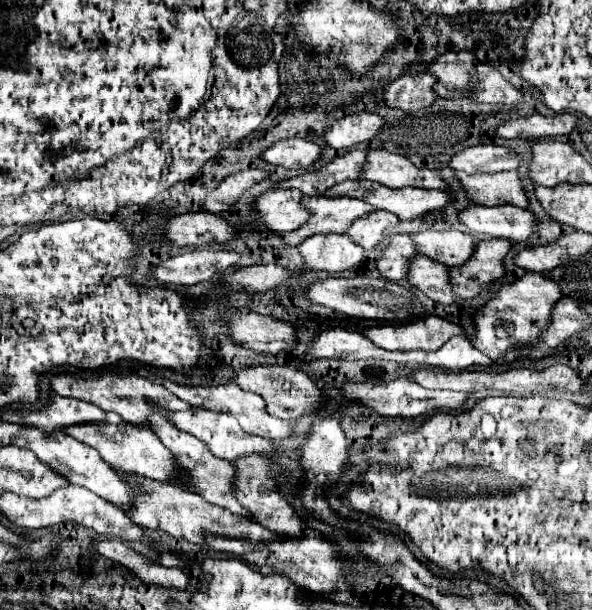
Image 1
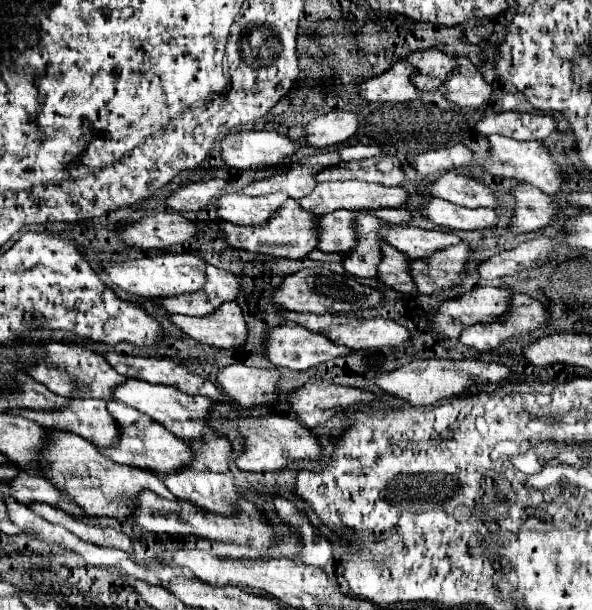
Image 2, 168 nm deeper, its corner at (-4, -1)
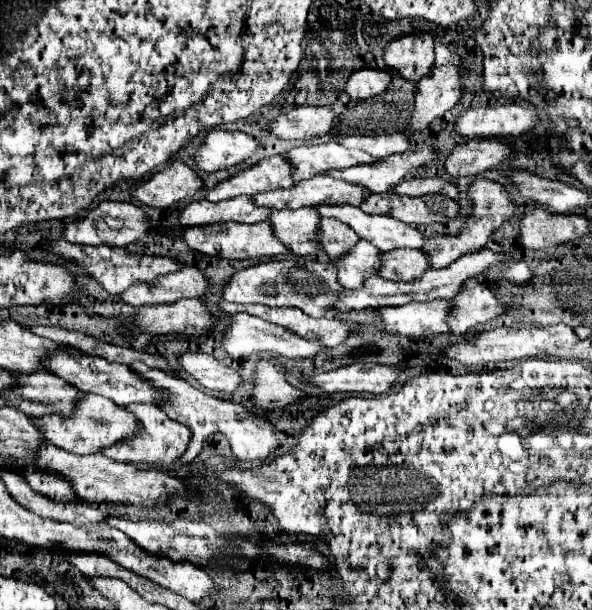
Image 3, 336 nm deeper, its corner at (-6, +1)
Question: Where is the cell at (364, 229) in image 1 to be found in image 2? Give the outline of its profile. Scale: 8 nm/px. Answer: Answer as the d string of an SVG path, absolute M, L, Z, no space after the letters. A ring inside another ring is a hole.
M331 212L325 216L317 216L317 250L321 252L347 252L355 246L353 232L353 216L355 212Z

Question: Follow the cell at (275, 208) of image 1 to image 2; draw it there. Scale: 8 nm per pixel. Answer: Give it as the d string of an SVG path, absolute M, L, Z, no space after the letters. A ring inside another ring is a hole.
M283 192L255 196L255 198L241 196L241 194L223 194L215 202L215 210L221 220L253 226L253 224L263 224L285 200L287 196Z

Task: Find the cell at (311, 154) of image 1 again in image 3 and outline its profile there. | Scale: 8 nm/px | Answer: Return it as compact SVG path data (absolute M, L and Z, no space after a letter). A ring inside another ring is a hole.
M213 128L207 134L207 142L195 150L195 162L201 166L205 172L217 172L217 170L227 170L233 168L241 162L245 162L261 142L241 130L229 132L221 128Z

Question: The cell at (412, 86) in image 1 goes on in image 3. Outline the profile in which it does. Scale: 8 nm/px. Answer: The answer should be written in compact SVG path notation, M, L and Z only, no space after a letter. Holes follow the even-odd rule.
M361 68L349 76L345 92L355 100L367 100L383 94L393 80L393 74L377 68Z

